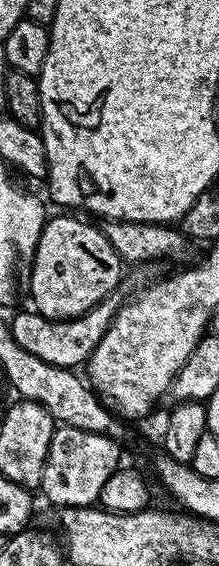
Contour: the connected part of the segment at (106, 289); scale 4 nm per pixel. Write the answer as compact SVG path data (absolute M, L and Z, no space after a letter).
M57 213L48 220L41 236L37 238L33 255L33 272L29 275L29 295L33 298L32 310L48 319L78 319L87 309L110 298L113 290L121 283L121 258L115 253L111 241L107 241L104 230L100 226L92 227L81 219L72 219L72 214Z

